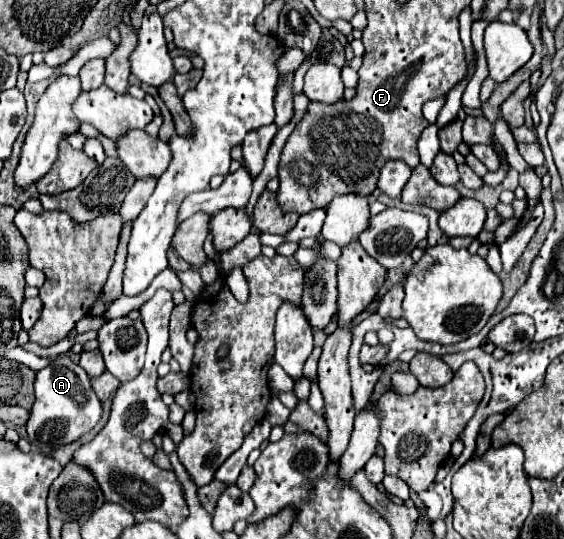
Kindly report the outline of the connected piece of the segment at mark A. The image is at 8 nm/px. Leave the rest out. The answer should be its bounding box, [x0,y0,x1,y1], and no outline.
[26,356,102,454]

